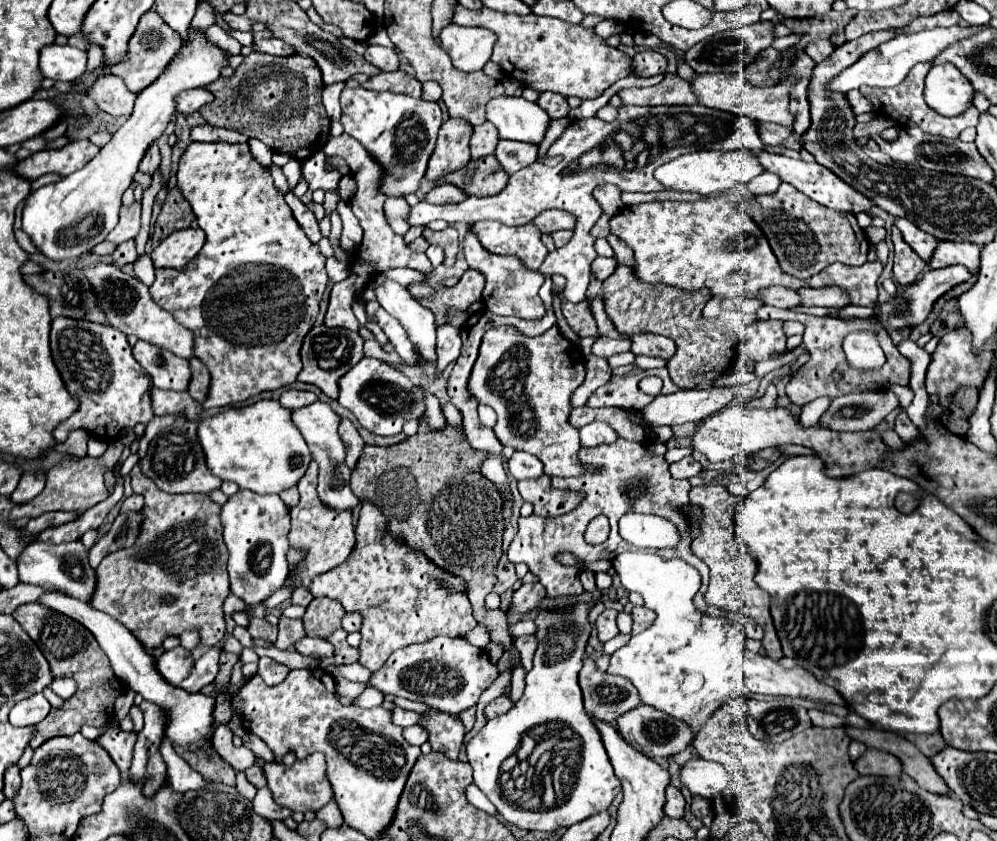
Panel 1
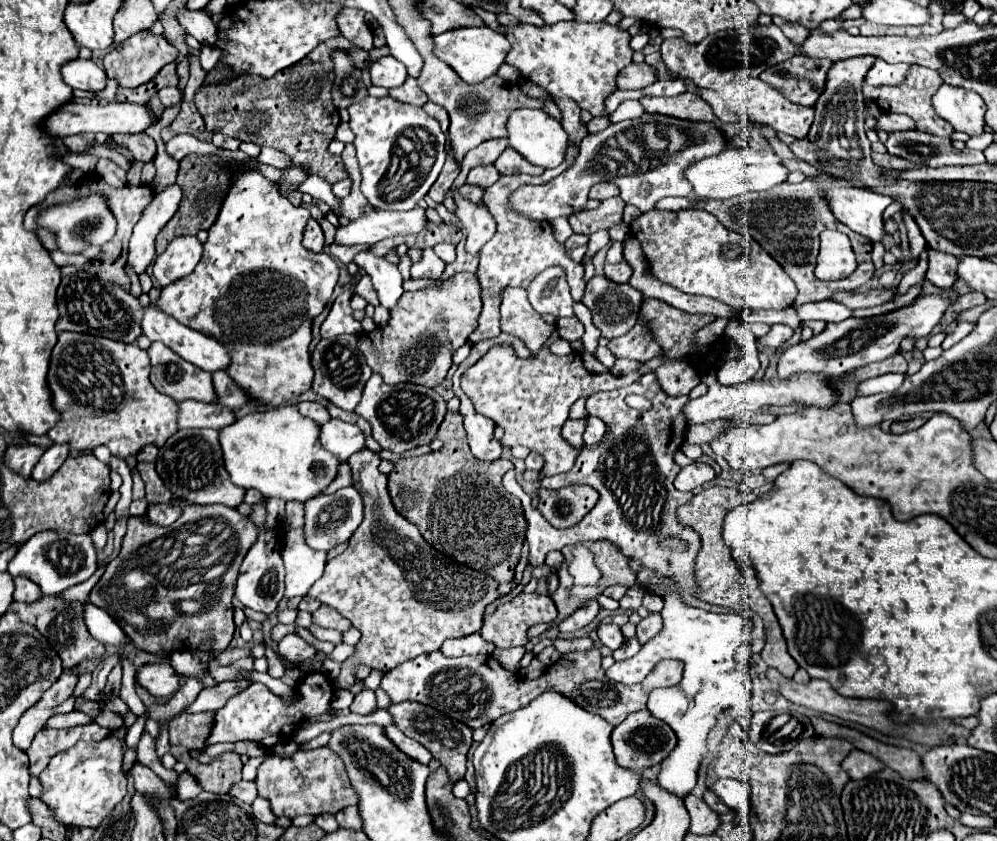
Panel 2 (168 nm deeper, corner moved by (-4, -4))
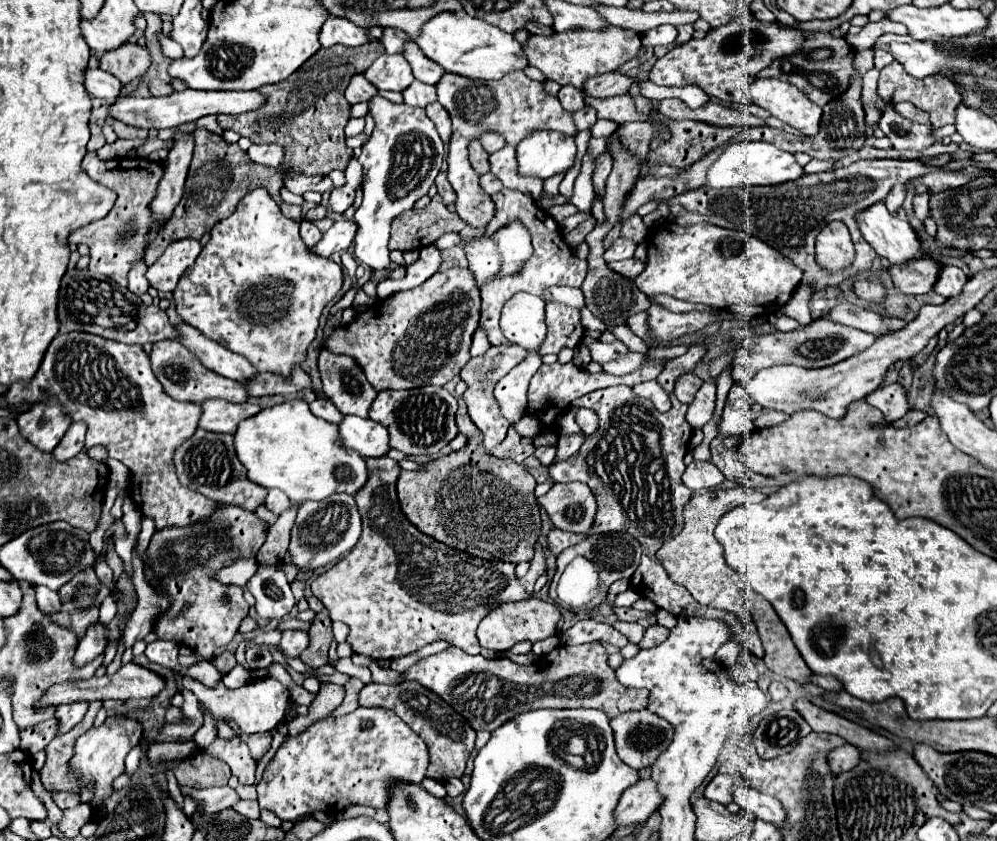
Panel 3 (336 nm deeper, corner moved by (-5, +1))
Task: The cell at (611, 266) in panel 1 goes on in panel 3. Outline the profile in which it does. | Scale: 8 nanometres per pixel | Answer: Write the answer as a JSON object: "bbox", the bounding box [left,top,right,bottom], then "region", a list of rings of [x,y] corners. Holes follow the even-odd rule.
{"bbox":[609,259,645,279],"region":[[[625,259],[625,261],[615,261],[609,265],[615,273],[623,275],[623,277],[629,277],[629,279],[635,279],[643,269],[645,269],[645,263],[639,261],[639,259]]]}

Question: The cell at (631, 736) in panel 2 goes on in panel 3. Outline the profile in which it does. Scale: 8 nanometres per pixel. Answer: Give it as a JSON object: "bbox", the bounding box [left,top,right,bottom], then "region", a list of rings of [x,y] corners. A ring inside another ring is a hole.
{"bbox":[611,709,673,769],"region":[[[643,709],[643,711],[631,711],[631,713],[623,713],[619,717],[611,719],[611,727],[613,727],[613,735],[615,735],[615,747],[617,747],[617,755],[621,757],[621,761],[625,761],[629,767],[633,769],[643,769],[643,767],[651,767],[655,763],[655,759],[671,745],[673,741],[673,727],[671,723],[667,723],[665,719],[661,719],[659,715]]]}

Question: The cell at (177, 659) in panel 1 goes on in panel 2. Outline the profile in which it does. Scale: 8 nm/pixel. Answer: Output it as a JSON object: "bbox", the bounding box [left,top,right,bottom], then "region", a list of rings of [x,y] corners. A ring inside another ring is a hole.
{"bbox":[136,662,180,698],"region":[[[168,662],[142,666],[136,674],[136,680],[148,688],[154,698],[166,698],[180,688],[180,676],[174,672],[174,668],[170,668]]]}

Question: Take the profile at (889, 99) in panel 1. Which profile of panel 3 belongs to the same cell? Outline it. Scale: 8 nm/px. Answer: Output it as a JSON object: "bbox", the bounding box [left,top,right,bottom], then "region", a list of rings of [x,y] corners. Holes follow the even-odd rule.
{"bbox":[877,61,961,127],"region":[[[893,61],[881,69],[877,93],[883,101],[891,101],[891,103],[911,101],[915,107],[929,113],[933,127],[943,127],[949,123],[953,125],[955,123],[955,107],[961,103],[961,95],[957,93],[957,89],[953,87],[951,81],[947,81],[943,77],[933,77],[933,75],[925,77],[925,79],[915,79],[915,77],[907,75],[907,71],[903,69],[903,65],[899,61]]]}

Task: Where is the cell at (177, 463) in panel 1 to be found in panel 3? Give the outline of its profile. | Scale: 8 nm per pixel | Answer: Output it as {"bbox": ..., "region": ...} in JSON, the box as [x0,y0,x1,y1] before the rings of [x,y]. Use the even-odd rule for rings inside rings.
{"bbox":[175,429,267,511],"region":[[[197,429],[197,433],[175,451],[175,469],[177,469],[179,481],[185,487],[191,487],[193,491],[199,491],[205,497],[215,499],[223,505],[237,505],[247,511],[255,511],[259,505],[265,503],[267,489],[247,479],[247,469],[239,463],[235,455],[233,435],[209,433],[209,431]]]}

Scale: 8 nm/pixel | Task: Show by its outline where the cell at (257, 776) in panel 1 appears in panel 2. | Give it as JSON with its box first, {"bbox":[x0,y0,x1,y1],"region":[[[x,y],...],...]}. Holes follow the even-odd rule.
{"bbox":[230,780,258,804],"region":[[[240,780],[238,784],[234,784],[234,788],[230,790],[230,794],[242,802],[252,804],[252,800],[256,800],[258,792],[256,792],[256,782],[254,780]]]}

